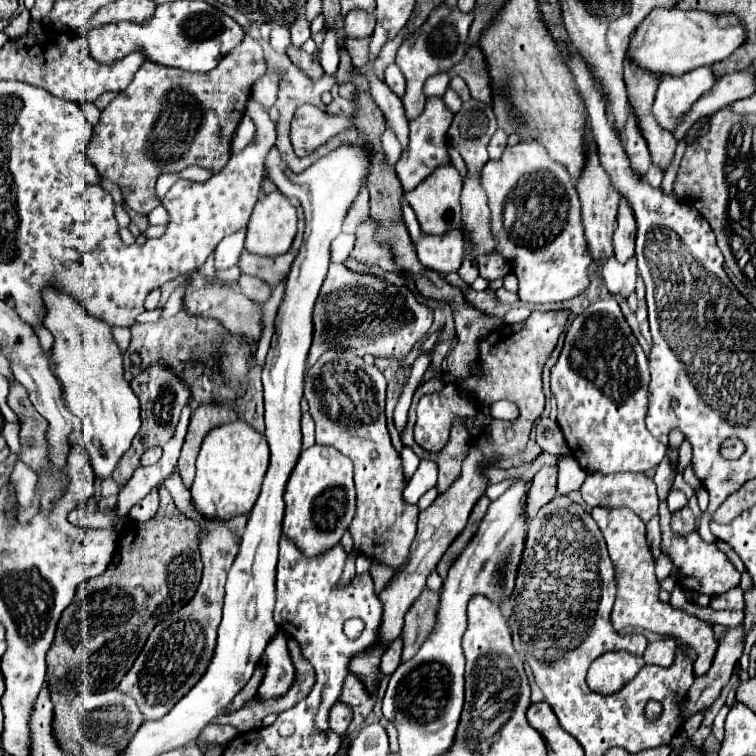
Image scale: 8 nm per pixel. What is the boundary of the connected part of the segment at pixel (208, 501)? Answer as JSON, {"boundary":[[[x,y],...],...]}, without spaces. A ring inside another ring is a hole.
{"boundary":[[[242,420],[218,426],[208,432],[198,454],[196,478],[190,488],[194,506],[204,516],[218,520],[230,520],[240,514],[250,514],[260,496],[260,486],[268,470],[268,456],[270,454],[266,438]]]}

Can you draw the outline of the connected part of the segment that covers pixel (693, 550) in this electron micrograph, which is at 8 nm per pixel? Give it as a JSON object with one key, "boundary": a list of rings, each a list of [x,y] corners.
{"boundary":[[[660,502],[660,526],[662,526],[662,552],[666,552],[674,566],[678,568],[678,576],[680,576],[680,584],[688,590],[698,590],[700,594],[722,594],[734,586],[738,586],[740,582],[740,572],[734,568],[734,564],[728,560],[728,556],[724,552],[720,552],[716,548],[716,544],[706,544],[698,532],[686,534],[686,536],[676,536],[670,530],[670,510],[666,506],[666,502]]]}

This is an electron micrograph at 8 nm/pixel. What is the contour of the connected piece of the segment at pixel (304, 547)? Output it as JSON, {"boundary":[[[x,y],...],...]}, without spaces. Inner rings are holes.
{"boundary":[[[332,446],[306,448],[290,474],[284,492],[286,514],[282,534],[292,540],[306,558],[324,556],[348,530],[356,514],[356,492],[352,480],[352,462]]]}

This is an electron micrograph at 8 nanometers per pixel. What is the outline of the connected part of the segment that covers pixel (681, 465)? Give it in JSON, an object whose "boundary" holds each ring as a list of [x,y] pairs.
{"boundary":[[[683,441],[678,449],[678,471],[682,473],[683,470],[691,463],[692,450],[688,442]]]}

